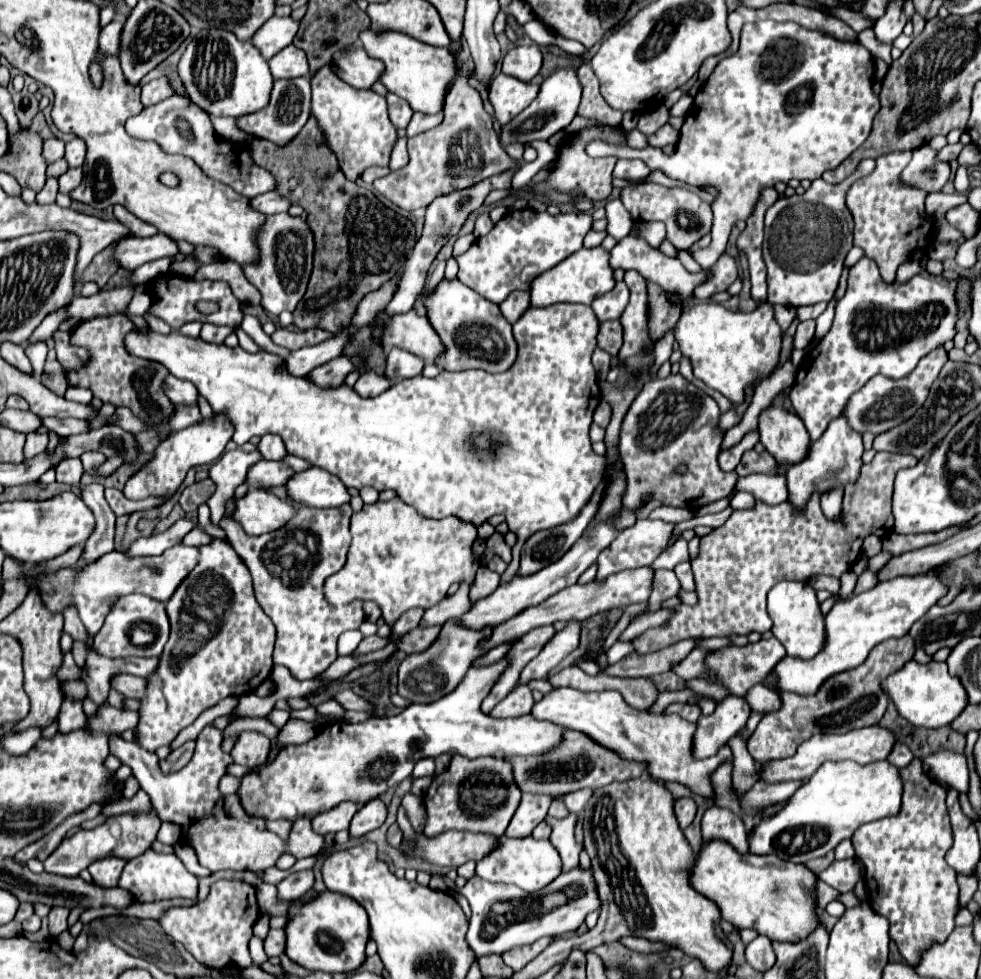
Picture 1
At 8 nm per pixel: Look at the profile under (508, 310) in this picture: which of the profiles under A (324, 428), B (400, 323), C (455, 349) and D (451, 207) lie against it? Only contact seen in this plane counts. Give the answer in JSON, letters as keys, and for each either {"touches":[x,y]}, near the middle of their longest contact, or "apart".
{"A":{"touches":[522,315]},"B":"apart","C":{"touches":[503,316]},"D":"apart"}

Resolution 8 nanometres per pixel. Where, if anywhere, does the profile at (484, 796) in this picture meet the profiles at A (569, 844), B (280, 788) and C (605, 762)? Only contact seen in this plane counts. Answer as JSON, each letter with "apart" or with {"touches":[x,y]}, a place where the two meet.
{"A":"apart","B":{"touches":[476,757]},"C":{"touches":[512,775]}}

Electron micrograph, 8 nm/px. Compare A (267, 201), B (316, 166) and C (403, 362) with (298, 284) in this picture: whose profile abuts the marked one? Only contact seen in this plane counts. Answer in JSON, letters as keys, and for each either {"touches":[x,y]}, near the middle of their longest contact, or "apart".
{"A":{"touches":[276,213]},"B":{"touches":[312,263]},"C":"apart"}

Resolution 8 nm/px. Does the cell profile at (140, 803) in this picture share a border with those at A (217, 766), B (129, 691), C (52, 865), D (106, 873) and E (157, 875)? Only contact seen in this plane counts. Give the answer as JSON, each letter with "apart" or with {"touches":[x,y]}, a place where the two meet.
{"A":{"touches":[148,797]},"B":"apart","C":{"touches":[131,811]},"D":"apart","E":"apart"}

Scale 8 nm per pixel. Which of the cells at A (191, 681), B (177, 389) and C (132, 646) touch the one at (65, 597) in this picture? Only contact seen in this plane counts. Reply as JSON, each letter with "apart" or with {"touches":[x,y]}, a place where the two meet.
{"A":{"touches":[187,576]},"B":"apart","C":{"touches":[120,597]}}

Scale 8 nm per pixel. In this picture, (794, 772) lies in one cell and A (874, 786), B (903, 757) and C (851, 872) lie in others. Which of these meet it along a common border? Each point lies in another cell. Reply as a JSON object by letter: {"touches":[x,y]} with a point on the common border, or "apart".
{"A":{"touches":[844,760]},"B":{"touches":[891,750]},"C":"apart"}

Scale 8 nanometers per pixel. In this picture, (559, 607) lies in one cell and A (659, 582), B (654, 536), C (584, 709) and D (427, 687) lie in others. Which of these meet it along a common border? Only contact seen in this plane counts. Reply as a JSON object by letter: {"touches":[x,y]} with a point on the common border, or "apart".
{"A":{"touches":[650,585]},"B":{"touches":[620,571]},"C":"apart","D":{"touches":[484,639]}}

